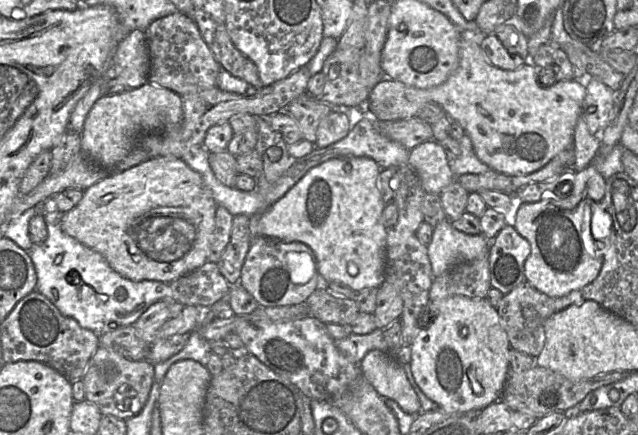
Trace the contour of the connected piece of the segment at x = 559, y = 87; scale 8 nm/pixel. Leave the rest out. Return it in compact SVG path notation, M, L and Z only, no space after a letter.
M461 31L458 65L444 82L429 88L431 100L439 103L450 119L462 126L472 141L476 156L491 170L506 175L529 175L573 145L575 127L583 112L586 87L575 79L542 86L539 83L539 70L542 67L533 63L524 63L514 70L491 64L480 47L480 40L485 35Z

